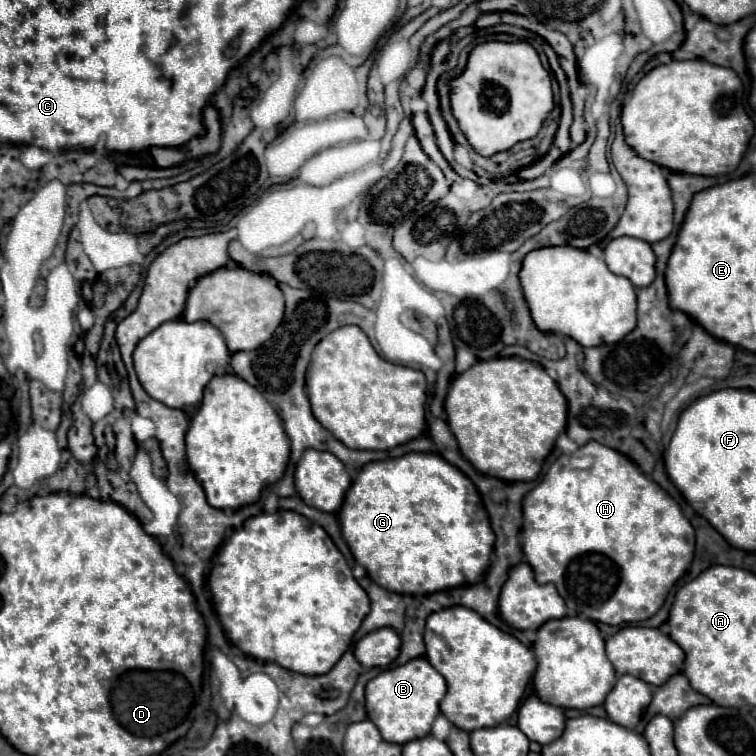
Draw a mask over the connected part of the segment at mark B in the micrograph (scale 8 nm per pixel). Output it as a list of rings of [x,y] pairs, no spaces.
[[[413,658],[401,666],[387,668],[365,686],[367,718],[381,728],[381,736],[393,744],[405,744],[431,732],[433,720],[439,716],[439,702],[445,696],[445,678],[429,664],[427,658]]]

